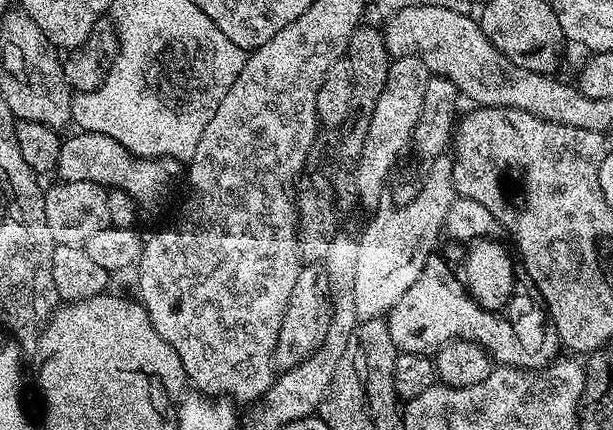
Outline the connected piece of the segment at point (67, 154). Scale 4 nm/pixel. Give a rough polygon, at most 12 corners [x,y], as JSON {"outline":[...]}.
{"outline":[[109,136],[63,138],[54,173],[123,190],[143,207],[166,192],[174,158],[138,158]]}

